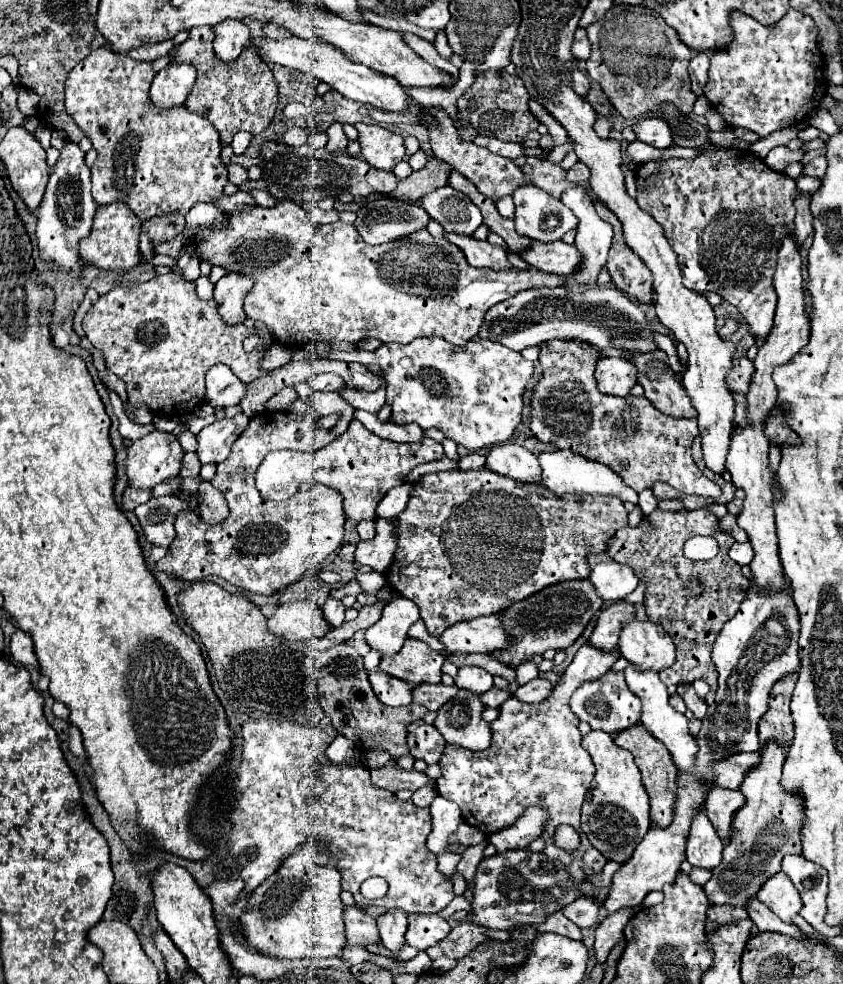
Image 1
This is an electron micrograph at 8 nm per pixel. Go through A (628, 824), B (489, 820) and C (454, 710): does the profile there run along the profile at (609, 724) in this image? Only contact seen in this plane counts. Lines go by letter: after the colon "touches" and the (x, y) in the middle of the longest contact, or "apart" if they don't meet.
A: touches (603, 731)
B: touches (576, 689)
C: apart

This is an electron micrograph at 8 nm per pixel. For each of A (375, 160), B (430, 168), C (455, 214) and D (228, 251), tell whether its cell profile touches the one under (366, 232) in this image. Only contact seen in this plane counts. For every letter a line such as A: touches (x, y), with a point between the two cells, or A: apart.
A: apart
B: touches (395, 197)
C: touches (425, 210)
D: touches (387, 241)

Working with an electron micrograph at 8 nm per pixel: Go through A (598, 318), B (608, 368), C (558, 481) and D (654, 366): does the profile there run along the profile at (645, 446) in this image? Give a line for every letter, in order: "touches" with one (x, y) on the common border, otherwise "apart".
A: touches (571, 339)
B: touches (605, 393)
C: touches (600, 463)
D: touches (663, 411)

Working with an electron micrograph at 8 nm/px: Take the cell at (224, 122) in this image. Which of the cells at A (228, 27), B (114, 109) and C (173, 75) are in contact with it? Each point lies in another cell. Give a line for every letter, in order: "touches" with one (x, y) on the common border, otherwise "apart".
A: touches (216, 54)
B: touches (207, 120)
C: touches (195, 77)

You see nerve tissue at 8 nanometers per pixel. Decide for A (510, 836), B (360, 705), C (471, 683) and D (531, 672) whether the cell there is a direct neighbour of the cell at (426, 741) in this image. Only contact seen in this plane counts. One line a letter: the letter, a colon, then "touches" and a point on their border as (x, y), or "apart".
A: apart
B: touches (406, 734)
C: apart
D: apart

